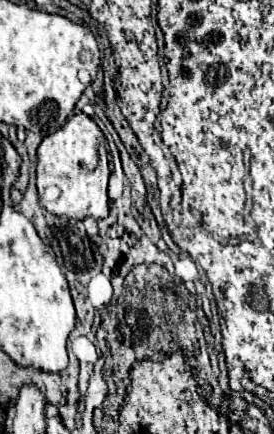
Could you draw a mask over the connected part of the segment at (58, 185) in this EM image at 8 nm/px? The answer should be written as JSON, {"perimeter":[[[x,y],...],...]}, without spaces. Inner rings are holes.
{"perimeter":[[[75,113],[61,129],[47,135],[37,149],[37,191],[41,205],[67,219],[103,219],[110,211],[107,149],[99,147],[103,133],[85,113]]]}

